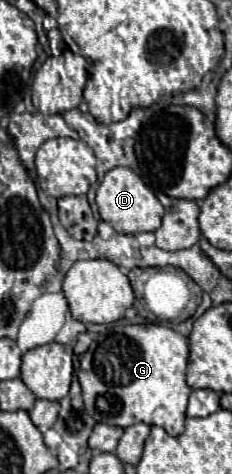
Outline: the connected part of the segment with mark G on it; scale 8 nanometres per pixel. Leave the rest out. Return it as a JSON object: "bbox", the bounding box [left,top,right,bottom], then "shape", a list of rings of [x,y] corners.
{"bbox":[79,323,191,437],"shape":[[[149,323],[149,325],[107,325],[105,333],[95,335],[95,341],[81,357],[79,365],[79,383],[83,389],[85,411],[97,421],[117,427],[129,427],[135,423],[159,425],[169,435],[177,437],[183,433],[185,409],[191,387],[185,383],[185,367],[189,359],[189,339],[181,333]]]}

